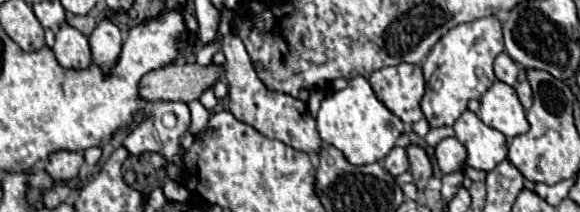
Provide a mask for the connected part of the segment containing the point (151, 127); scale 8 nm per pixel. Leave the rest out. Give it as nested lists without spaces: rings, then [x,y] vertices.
[[[169,101],[163,105],[157,105],[153,109],[153,113],[149,113],[147,117],[143,117],[143,121],[127,135],[125,139],[125,147],[131,155],[141,155],[145,151],[155,151],[165,155],[165,159],[177,163],[179,167],[183,167],[183,149],[179,145],[179,139],[189,131],[191,127],[191,115],[189,115],[189,105],[183,101]]]

